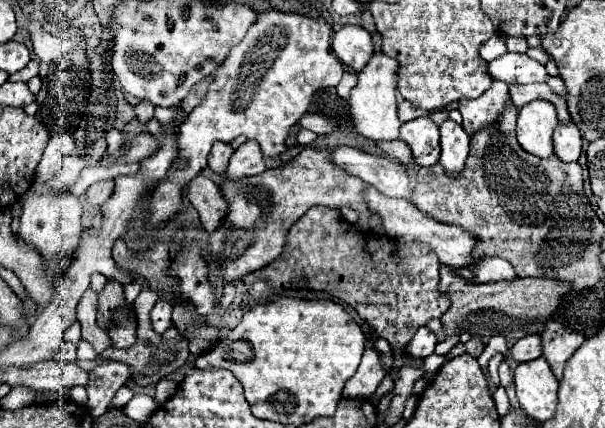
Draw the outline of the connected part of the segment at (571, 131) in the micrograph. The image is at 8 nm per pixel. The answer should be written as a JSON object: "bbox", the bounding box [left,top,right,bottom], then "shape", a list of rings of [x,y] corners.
{"bbox":[553,123,583,163],"shape":[[[557,123],[555,133],[553,133],[553,153],[567,163],[573,163],[581,155],[581,143],[583,137],[579,129],[571,123]]]}

